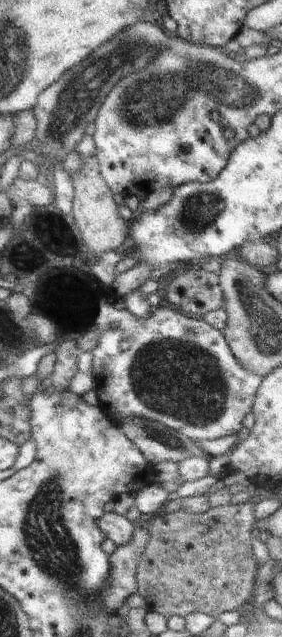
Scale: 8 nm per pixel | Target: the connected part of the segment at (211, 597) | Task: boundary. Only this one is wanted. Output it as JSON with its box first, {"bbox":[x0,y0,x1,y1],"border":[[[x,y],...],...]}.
{"bbox":[136,485,266,617],"border":[[[253,485],[248,489],[250,500],[241,504],[224,504],[215,508],[208,508],[199,514],[189,514],[182,510],[175,512],[158,513],[149,525],[150,539],[146,544],[144,553],[138,561],[136,575],[138,592],[152,597],[152,605],[168,605],[172,613],[164,617],[182,616],[192,612],[202,612],[210,617],[219,617],[224,611],[238,610],[242,604],[253,600],[256,588],[255,576],[257,574],[256,558],[252,550],[252,525],[255,522],[254,505],[260,502],[266,486]]]}

